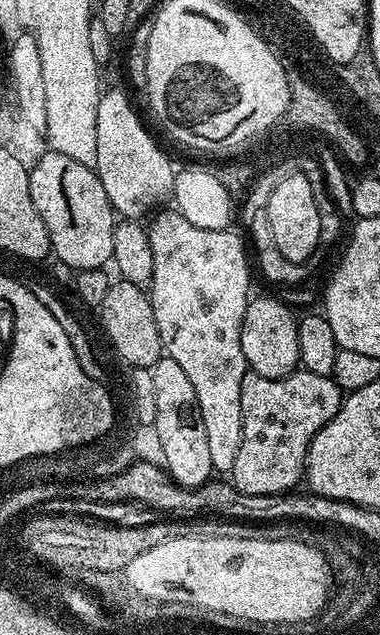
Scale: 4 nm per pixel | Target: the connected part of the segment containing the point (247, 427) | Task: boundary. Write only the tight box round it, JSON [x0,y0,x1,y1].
[229,368,345,495]

